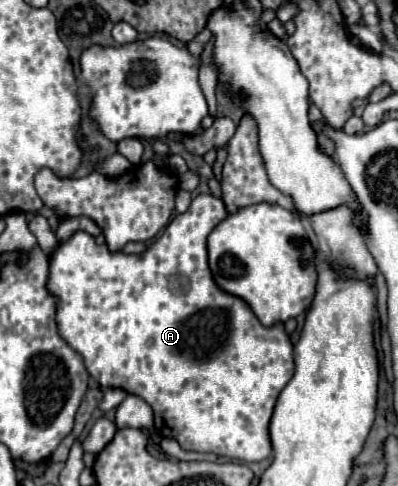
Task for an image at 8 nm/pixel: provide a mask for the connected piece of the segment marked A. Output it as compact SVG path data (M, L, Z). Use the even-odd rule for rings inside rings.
M198 195L192 205L188 207L186 213L176 215L170 225L164 229L162 237L158 237L152 247L148 247L142 255L124 255L122 251L118 253L110 253L106 249L106 245L96 245L94 237L78 231L70 241L66 241L64 245L60 243L58 249L52 253L50 257L50 279L48 279L48 289L50 293L54 293L58 297L58 313L56 313L56 321L58 321L58 329L60 335L68 341L68 345L72 349L76 349L86 363L88 373L100 383L100 387L122 387L124 391L142 397L154 411L154 427L162 437L172 437L180 443L182 449L186 451L200 451L200 453L216 453L222 457L230 457L230 459L238 459L244 463L252 463L252 461L264 461L266 457L270 457L272 453L272 443L270 443L270 419L274 413L274 405L276 399L280 395L280 391L286 387L286 383L292 379L294 373L294 345L288 337L288 333L284 331L284 323L274 323L272 327L264 327L254 311L248 307L246 301L242 301L240 297L234 297L222 289L218 289L210 267L208 267L208 251L206 251L206 239L210 235L210 231L228 217L226 205L222 199L214 197L214 195Z

